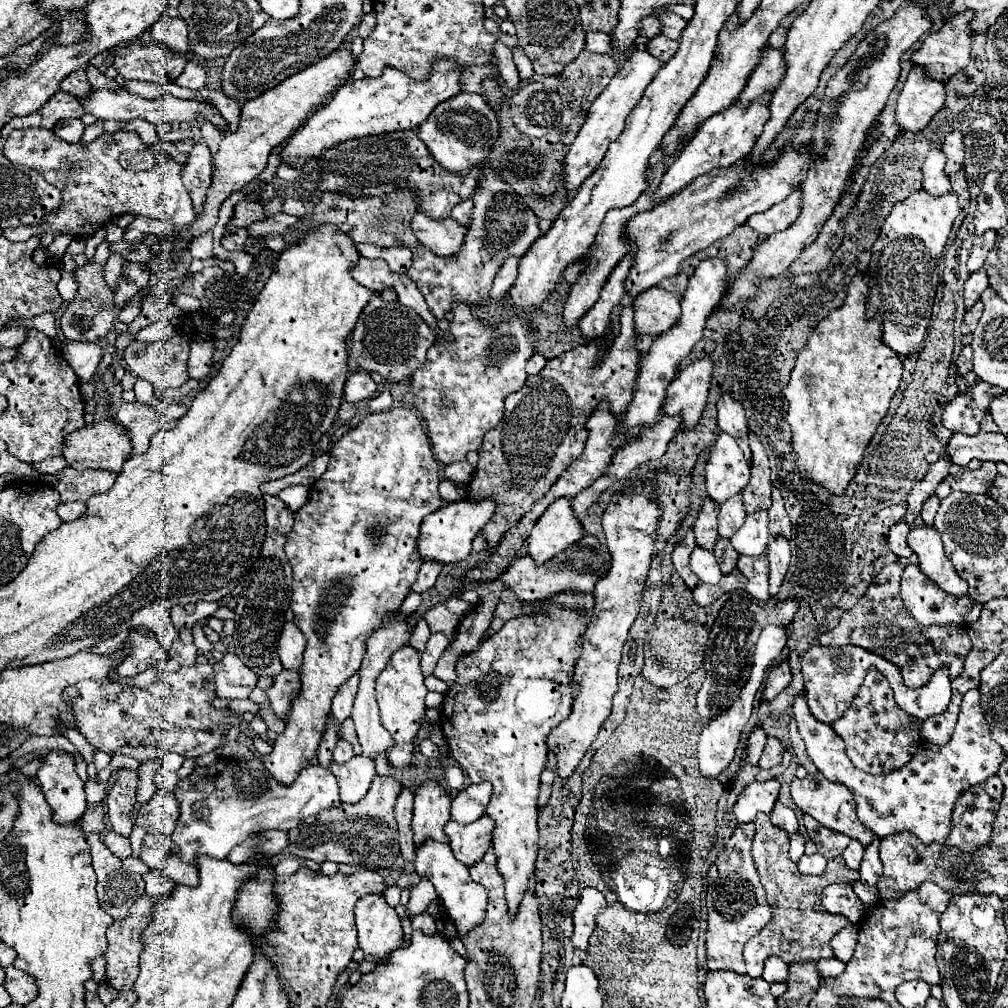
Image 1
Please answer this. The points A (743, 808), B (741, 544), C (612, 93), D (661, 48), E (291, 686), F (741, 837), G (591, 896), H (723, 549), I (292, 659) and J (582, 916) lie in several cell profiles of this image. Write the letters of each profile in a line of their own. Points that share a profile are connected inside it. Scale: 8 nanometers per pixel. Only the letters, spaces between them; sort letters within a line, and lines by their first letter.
A
B
C
D
E
F
G J
H
I

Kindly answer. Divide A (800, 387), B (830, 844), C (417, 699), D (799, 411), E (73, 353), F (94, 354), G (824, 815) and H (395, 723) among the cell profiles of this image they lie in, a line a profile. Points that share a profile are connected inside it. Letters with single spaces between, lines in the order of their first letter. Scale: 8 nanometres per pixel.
A D
B
C H
E F
G

